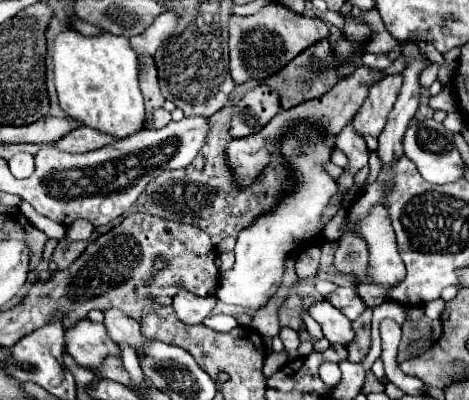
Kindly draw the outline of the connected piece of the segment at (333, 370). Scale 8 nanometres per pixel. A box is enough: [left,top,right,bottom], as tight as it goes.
[319,362,341,384]

